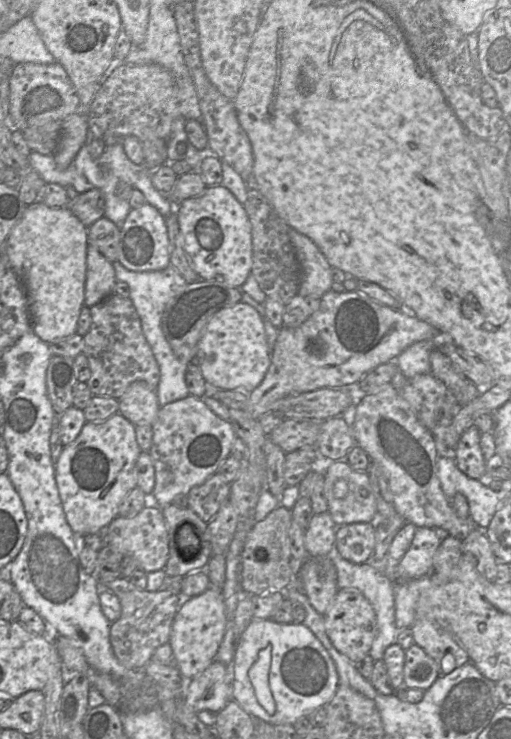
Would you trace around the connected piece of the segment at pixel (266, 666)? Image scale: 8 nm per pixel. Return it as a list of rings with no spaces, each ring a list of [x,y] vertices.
[[[272,646],[260,650],[257,660],[249,669],[249,679],[254,688],[259,704],[269,715],[276,710],[275,701],[269,688],[269,670],[271,665]]]

